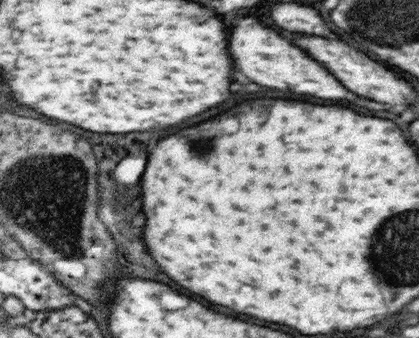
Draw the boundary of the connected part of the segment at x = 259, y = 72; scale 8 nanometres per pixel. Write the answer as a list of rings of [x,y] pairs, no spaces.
[[[229,18],[229,24],[233,24],[233,60],[237,60],[237,70],[253,78],[257,84],[275,90],[285,90],[285,92],[289,90],[295,94],[309,94],[323,100],[347,100],[353,102],[355,106],[367,106],[369,110],[385,110],[385,104],[359,98],[357,94],[347,90],[317,60],[309,58],[305,50],[293,46],[279,32],[271,28],[263,28],[257,22],[257,18]]]

